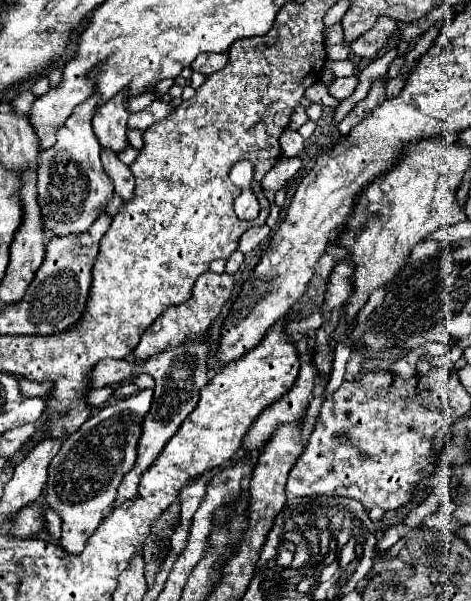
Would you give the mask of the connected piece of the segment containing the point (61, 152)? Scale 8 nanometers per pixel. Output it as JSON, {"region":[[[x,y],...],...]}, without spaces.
{"region":[[[90,97],[90,101],[78,105],[72,115],[64,121],[64,125],[58,129],[58,141],[52,149],[42,151],[40,153],[40,161],[38,161],[38,183],[36,183],[36,191],[38,191],[38,205],[40,205],[40,213],[44,219],[44,231],[48,237],[66,237],[66,235],[78,235],[90,229],[90,225],[106,211],[108,201],[114,195],[114,185],[110,181],[110,177],[106,177],[102,161],[100,161],[100,145],[98,141],[94,141],[94,131],[90,129],[90,121],[96,113],[96,103],[98,97]]]}

